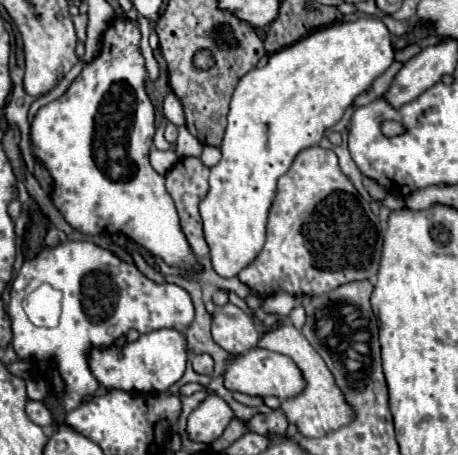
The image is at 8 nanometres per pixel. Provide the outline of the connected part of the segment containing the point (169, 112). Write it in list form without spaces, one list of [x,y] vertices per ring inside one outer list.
[[[174,93],[166,95],[166,99],[164,99],[164,117],[166,117],[170,123],[174,123],[174,125],[184,125],[182,103],[180,103],[180,99],[178,99]]]

